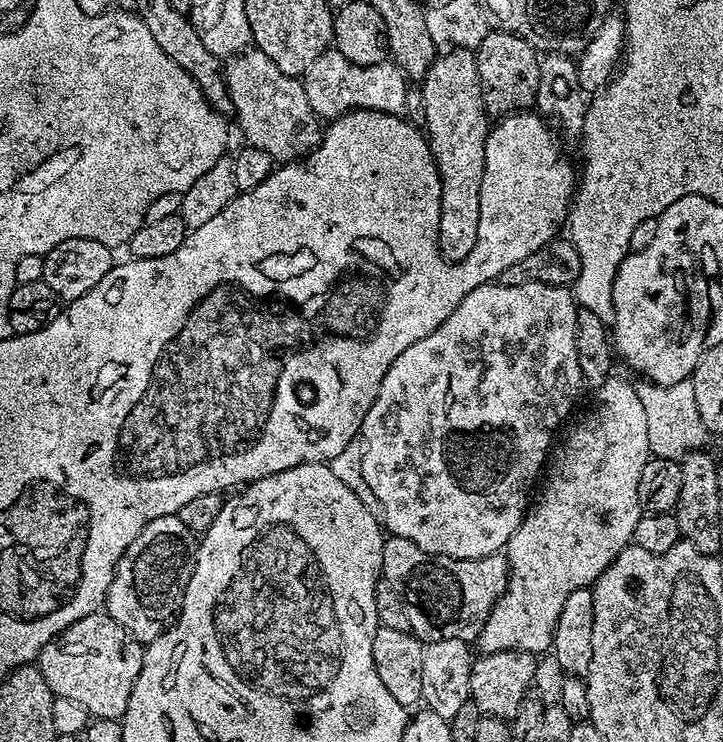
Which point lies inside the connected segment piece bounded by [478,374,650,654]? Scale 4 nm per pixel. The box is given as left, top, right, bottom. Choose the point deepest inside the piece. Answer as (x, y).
(590, 506)

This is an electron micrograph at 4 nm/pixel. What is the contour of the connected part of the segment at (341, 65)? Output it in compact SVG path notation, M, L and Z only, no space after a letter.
M335 46L328 47L322 54L318 54L318 58L314 58L310 70L306 70L303 74L302 83L306 90L306 102L310 102L310 110L324 122L331 122L337 116L357 108L368 108L372 112L403 113L403 108L408 104L408 87L410 87L404 71L395 62L358 66L350 62L350 58L346 58L346 54L339 52Z

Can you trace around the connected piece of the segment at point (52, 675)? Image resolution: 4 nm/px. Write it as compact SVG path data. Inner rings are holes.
M101 610L91 612L86 618L78 618L78 622L60 633L58 639L51 640L39 654L38 667L42 678L46 678L46 686L50 686L53 697L74 698L74 702L86 706L89 717L120 720L126 714L130 690L144 665L144 650L145 645L133 638L118 622L114 622L107 611Z

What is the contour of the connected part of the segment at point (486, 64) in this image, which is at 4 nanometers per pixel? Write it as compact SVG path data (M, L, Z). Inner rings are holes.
M490 30L486 38L482 38L475 53L484 108L489 117L503 118L520 114L535 105L540 77L540 56L536 49L530 46L530 42L515 36L513 32Z

